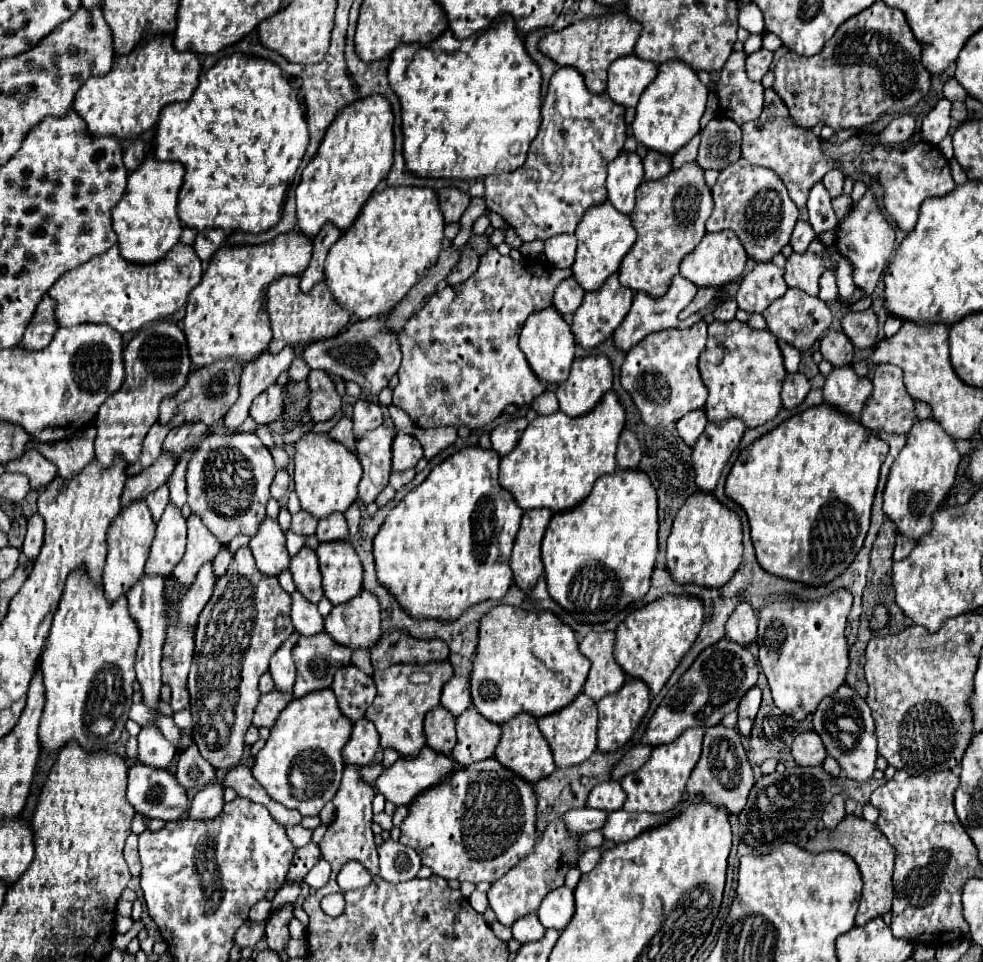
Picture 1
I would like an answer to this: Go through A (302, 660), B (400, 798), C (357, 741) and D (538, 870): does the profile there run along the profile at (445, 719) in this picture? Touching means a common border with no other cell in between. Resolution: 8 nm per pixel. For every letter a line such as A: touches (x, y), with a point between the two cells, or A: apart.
A: apart
B: touches (438, 752)
C: apart
D: apart

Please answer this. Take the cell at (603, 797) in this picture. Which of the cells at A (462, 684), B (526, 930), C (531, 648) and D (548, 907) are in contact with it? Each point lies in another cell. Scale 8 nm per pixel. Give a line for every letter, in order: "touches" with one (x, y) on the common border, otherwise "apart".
A: apart
B: apart
C: apart
D: apart

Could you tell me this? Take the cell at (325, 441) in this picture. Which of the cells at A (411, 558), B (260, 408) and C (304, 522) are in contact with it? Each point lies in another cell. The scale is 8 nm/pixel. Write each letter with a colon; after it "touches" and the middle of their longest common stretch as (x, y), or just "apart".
A: apart
B: apart
C: touches (310, 513)

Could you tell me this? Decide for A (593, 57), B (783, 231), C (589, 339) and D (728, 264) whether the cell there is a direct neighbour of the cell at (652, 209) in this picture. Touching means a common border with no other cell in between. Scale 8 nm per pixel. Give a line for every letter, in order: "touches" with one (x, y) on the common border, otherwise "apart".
A: apart
B: touches (712, 209)
C: touches (623, 284)
D: touches (690, 252)

